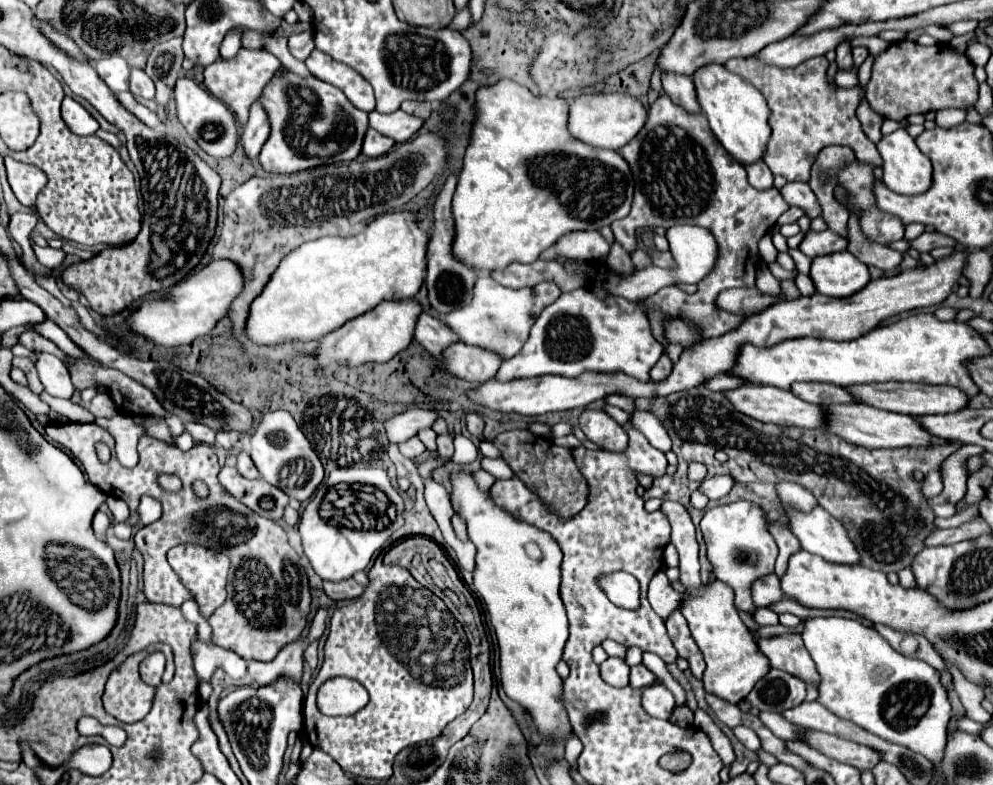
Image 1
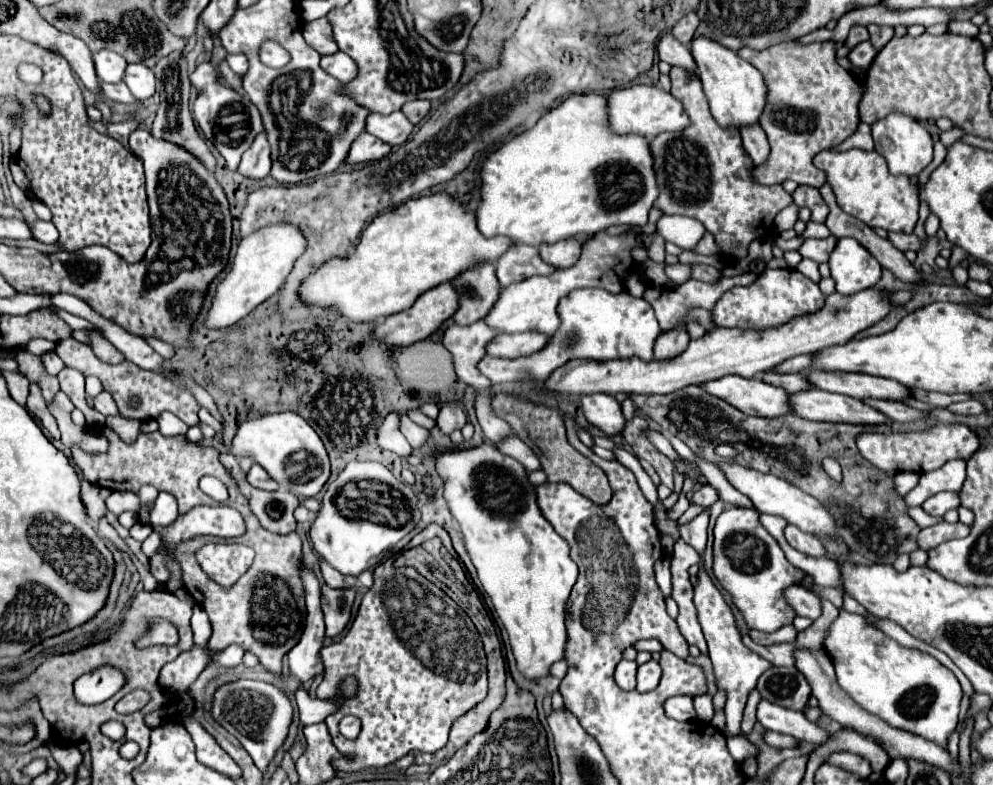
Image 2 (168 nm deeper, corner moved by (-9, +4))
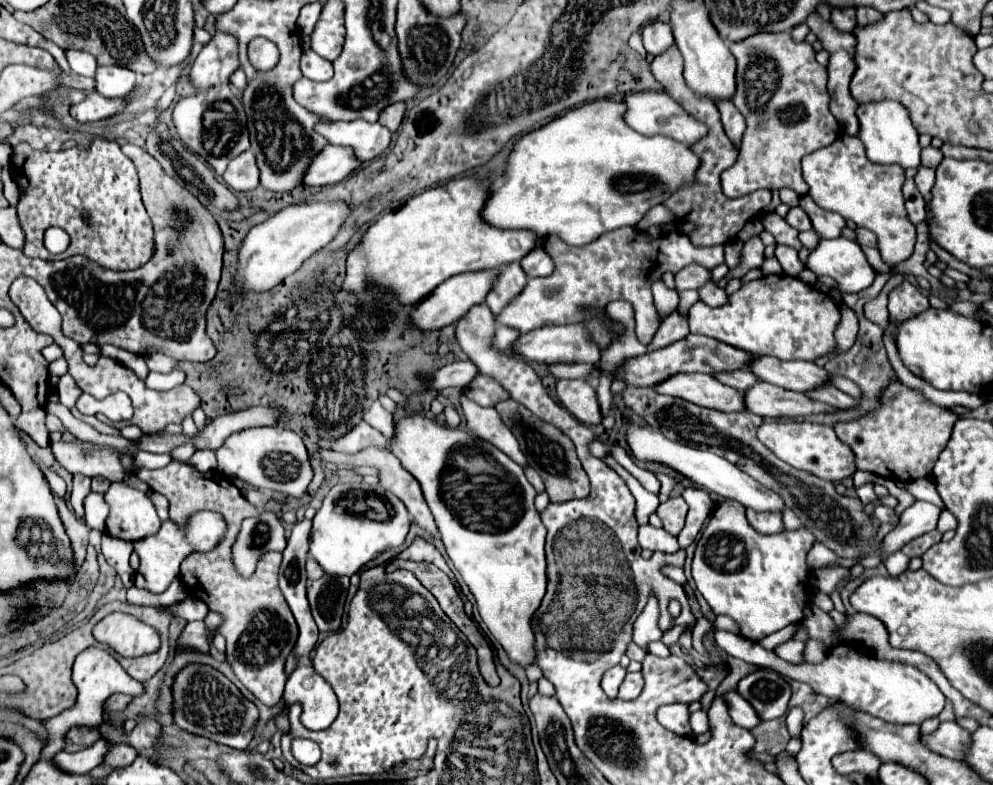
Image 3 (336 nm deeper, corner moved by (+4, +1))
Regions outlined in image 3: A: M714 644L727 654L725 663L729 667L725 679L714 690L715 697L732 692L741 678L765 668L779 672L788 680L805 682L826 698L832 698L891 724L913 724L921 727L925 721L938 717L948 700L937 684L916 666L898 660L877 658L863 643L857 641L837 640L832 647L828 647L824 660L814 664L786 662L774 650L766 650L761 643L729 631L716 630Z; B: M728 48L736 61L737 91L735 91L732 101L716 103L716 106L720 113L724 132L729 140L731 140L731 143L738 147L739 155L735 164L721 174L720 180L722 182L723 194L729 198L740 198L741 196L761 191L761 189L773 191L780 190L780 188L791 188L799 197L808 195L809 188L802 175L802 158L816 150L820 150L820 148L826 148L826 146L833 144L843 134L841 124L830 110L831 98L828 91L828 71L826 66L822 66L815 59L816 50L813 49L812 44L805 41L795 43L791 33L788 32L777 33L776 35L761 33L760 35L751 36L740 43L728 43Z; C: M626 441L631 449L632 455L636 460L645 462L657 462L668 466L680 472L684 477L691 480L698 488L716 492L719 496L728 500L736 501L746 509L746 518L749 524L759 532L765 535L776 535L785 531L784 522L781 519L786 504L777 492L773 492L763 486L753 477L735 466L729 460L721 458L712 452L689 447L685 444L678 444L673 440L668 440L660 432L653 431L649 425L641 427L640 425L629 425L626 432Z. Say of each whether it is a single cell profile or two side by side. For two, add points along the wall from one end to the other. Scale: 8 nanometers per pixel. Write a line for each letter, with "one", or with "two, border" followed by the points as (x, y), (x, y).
A: two, border (727, 656), (730, 654), (748, 663), (755, 663), (760, 667)
B: two, border (732, 100), (732, 103), (745, 120), (745, 128), (739, 147)
C: two, border (746, 509), (750, 507), (755, 511), (776, 512), (780, 515)

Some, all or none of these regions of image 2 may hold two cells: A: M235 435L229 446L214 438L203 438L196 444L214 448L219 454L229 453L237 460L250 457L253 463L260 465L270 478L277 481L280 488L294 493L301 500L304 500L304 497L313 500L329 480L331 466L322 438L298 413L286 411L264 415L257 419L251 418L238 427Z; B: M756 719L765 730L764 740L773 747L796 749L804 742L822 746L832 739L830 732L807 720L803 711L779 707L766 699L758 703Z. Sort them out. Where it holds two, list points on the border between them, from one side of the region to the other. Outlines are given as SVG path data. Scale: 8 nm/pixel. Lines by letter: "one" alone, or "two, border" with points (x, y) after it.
A: one
B: two, border (765, 730), (774, 730), (778, 733), (788, 734), (799, 742)

